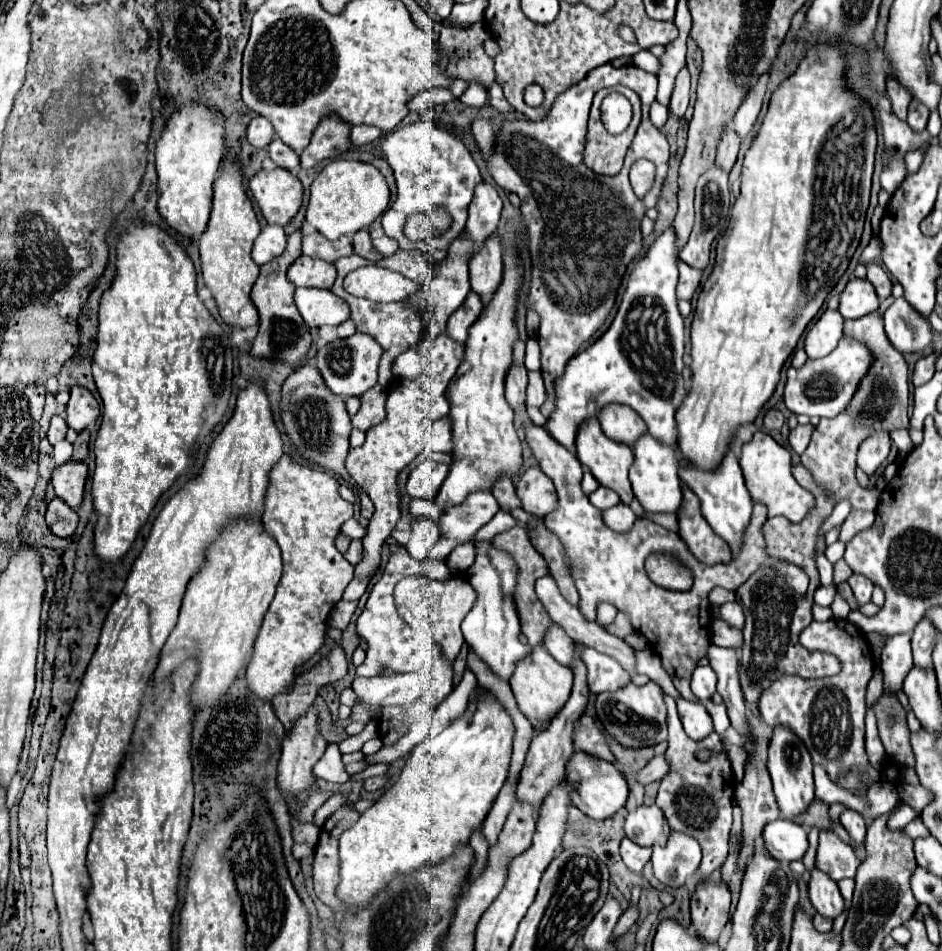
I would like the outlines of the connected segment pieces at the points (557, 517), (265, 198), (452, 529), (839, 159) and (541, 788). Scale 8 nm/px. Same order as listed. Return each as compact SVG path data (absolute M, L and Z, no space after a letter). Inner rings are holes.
M523 405L515 411L515 417L517 417L517 425L519 425L519 427L523 429L523 433L525 433L525 443L529 445L531 453L535 455L541 471L543 471L549 479L553 479L553 483L555 483L555 487L557 487L559 507L557 507L551 515L545 517L545 525L547 525L547 529L549 529L551 533L555 533L555 535L559 537L559 541L563 543L565 553L567 553L567 557L569 557L571 577L573 577L575 587L577 587L577 591L579 591L579 595L581 595L579 611L583 611L583 615L585 615L587 619L595 619L595 607L597 607L599 601L607 601L607 603L615 605L617 609L625 611L625 613L631 617L631 623L633 623L635 631L639 631L639 633L649 641L649 645L655 649L655 653L661 657L663 667L665 667L667 673L673 677L673 683L675 683L677 691L681 693L681 697L697 701L697 699L693 697L691 689L689 689L689 677L691 677L691 673L693 673L693 669L695 669L697 659L703 657L703 651L707 651L707 647L709 647L709 643L711 643L711 641L709 641L711 605L709 605L707 595L709 595L709 591L711 591L713 587L719 585L719 587L725 587L725 589L735 591L735 589L741 587L755 571L759 571L759 569L763 569L763 567L771 567L775 573L779 573L779 577L781 577L797 595L805 595L805 593L807 593L809 577L807 577L807 573L805 573L801 567L797 567L795 563L787 563L787 561L783 561L783 559L773 559L773 557L767 555L765 537L763 537L763 525L765 525L765 521L767 521L767 507L765 507L763 503L755 503L755 505L753 505L753 517L751 517L751 527L747 529L747 547L743 547L743 555L731 559L731 563L729 563L727 567L723 567L723 565L719 565L719 567L707 567L707 565L699 563L699 561L687 551L687 545L679 539L677 533L667 531L665 527L661 527L661 525L657 525L657 523L651 523L649 519L637 519L635 525L633 525L633 529L627 531L627 533L617 533L617 531L609 529L609 527L603 523L601 511L599 511L595 505L591 505L589 497L581 491L583 467L581 467L579 459L577 459L571 451L567 451L565 447L559 447L559 443L555 443L555 441L545 433L545 429L533 425L533 421L529 419L529 415L527 415L527 411L525 411ZM675 541L677 541L677 561L679 561L683 567L687 567L687 569L693 573L693 579L695 579L691 591L687 591L687 593L667 591L667 589L655 585L655 583L647 577L647 571L645 571L645 559L647 559L649 555L653 555L653 553L667 553L667 555L673 555L673 557L675 557Z
M261 169L251 181L249 189L269 225L285 225L301 207L303 185L287 169Z
M481 491L475 495L469 495L467 501L460 505L447 507L441 515L441 529L443 537L437 541L437 545L431 549L433 559L447 559L447 555L461 543L471 541L471 537L477 533L481 525L493 519L493 515L499 511L499 505L491 491Z
M819 43L817 47L809 49L805 59L799 63L797 71L781 83L781 87L773 93L767 115L763 119L763 125L745 153L743 161L743 175L741 175L741 195L737 197L733 209L731 209L731 219L725 235L717 243L717 257L715 257L715 267L711 277L705 281L703 291L699 293L697 307L695 307L695 319L691 325L691 389L685 395L683 403L679 405L675 413L677 421L677 447L679 453L687 463L691 463L695 469L701 471L713 471L715 467L721 465L729 445L735 439L735 431L741 425L753 423L757 415L761 413L763 405L771 399L775 393L775 387L781 379L781 369L789 355L795 351L795 345L799 343L805 327L811 323L811 319L819 313L825 297L833 291L837 285L839 277L847 271L847 265L859 245L861 233L863 233L863 221L865 221L865 211L869 205L869 189L871 189L871 175L873 175L873 161L875 161L875 147L877 147L877 133L875 133L875 119L871 113L871 107L859 99L857 95L845 91L845 61L841 59L837 47Z
M579 655L575 659L575 667L573 667L573 673L575 673L575 683L573 683L573 691L571 691L571 697L569 701L565 703L565 707L559 711L559 715L551 721L549 729L539 733L533 741L531 741L531 747L529 747L529 753L527 753L527 759L525 759L525 765L523 765L523 771L521 771L521 779L519 779L519 785L517 785L517 799L531 805L535 809L535 813L539 811L543 799L547 793L551 793L551 789L555 787L555 783L559 783L565 775L565 763L567 759L571 757L573 753L573 743L571 743L571 727L573 727L573 721L583 713L585 705L587 705L587 697L589 697L589 687L587 687L587 669L583 667Z

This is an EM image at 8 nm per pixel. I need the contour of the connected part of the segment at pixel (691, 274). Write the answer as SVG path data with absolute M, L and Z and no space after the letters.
M679 261L679 283L677 283L677 297L691 301L693 293L701 283L701 271L689 267L687 263Z

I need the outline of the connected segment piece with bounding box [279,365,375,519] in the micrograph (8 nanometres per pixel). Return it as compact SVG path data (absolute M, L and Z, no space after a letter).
M303 365L285 379L285 383L281 387L279 409L281 409L281 421L285 425L285 433L291 441L291 445L297 449L297 453L301 457L305 457L309 463L321 465L321 467L337 473L339 477L343 477L361 499L361 515L365 519L371 519L371 515L375 511L371 499L365 495L365 491L361 491L361 487L351 479L351 475L345 469L345 457L349 453L349 433L353 429L351 417L345 409L345 399L341 395L335 395L325 385L325 379L319 375L317 367Z

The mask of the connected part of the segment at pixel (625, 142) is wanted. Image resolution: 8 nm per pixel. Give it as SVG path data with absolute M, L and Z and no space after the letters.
M619 87L619 91L617 93L621 93L621 95L625 95L629 101L631 101L633 116L631 123L628 128L623 131L622 134L619 135L611 135L606 132L606 129L603 129L603 124L600 120L600 106L601 101L603 101L603 97L607 95L607 93L611 93L613 89L607 89L607 91L599 91L594 97L591 105L591 117L589 117L588 121L588 129L586 135L586 143L585 143L585 153L583 153L583 163L595 173L595 175L617 175L619 171L621 171L621 167L623 167L623 162L625 159L625 153L627 153L627 149L629 149L629 145L631 145L631 141L633 141L633 135L635 135L635 131L637 131L637 127L641 122L641 101L639 96L627 87Z

